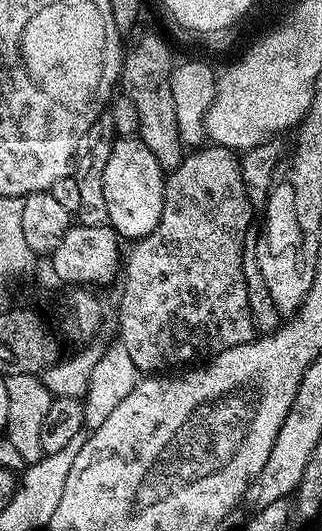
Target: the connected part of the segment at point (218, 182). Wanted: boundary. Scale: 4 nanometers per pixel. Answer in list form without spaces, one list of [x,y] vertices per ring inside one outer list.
[[[209,144],[207,147],[197,148],[185,156],[184,162],[178,168],[171,170],[164,179],[164,202],[162,203],[162,219],[158,219],[158,227],[150,231],[150,235],[139,238],[132,250],[127,250],[126,264],[122,269],[124,290],[120,293],[120,337],[119,344],[126,347],[130,359],[134,359],[134,367],[138,367],[141,374],[156,375],[161,371],[168,371],[171,365],[187,366],[189,363],[200,363],[211,359],[217,353],[230,351],[230,347],[238,347],[242,343],[253,340],[254,318],[250,311],[250,303],[246,299],[246,279],[244,278],[244,244],[246,235],[253,228],[252,212],[254,206],[248,197],[246,183],[242,179],[240,157],[231,149],[223,149],[220,145]]]

